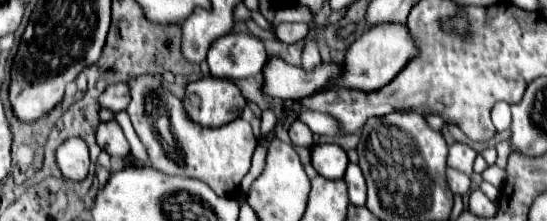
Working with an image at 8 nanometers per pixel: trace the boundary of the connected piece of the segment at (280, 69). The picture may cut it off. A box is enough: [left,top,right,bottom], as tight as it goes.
[263,57,339,101]

